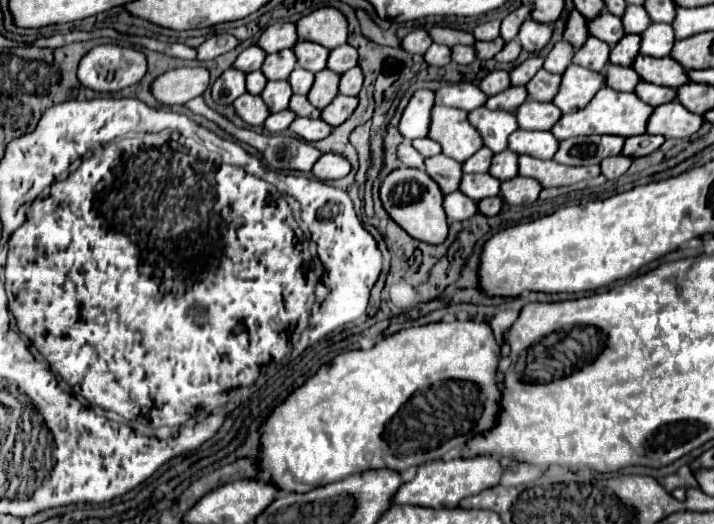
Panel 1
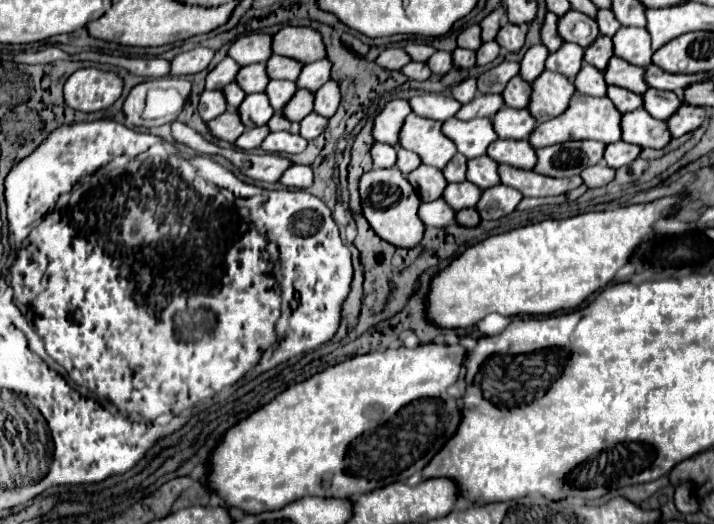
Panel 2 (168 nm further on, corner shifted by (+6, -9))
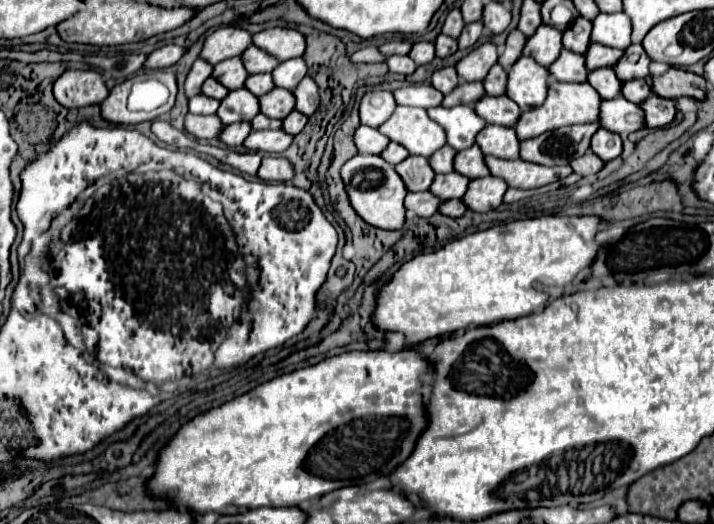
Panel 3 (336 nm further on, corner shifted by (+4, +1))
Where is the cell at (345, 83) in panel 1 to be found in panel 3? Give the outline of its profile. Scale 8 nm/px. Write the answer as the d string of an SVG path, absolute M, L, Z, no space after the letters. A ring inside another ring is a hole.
M306 76L300 82L300 86L294 88L294 96L296 96L296 110L300 110L302 114L310 116L320 106L320 90L312 76Z

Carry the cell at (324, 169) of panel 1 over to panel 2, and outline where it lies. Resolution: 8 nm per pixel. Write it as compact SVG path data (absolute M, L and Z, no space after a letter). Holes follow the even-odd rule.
M292 166L284 172L284 176L280 176L278 180L282 186L288 186L288 188L300 188L300 190L306 190L312 186L312 168L310 166Z

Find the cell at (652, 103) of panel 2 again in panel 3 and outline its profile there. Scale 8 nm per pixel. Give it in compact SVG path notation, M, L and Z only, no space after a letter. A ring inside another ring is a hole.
M630 80L622 84L622 96L630 102L642 104L650 94L652 94L650 80Z

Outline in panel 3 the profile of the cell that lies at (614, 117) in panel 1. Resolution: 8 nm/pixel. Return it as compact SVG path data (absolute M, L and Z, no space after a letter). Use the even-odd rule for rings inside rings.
M550 80L550 90L548 90L548 98L540 108L528 110L522 114L522 118L518 120L516 126L516 134L522 140L540 136L544 132L550 130L558 130L562 126L574 126L574 124L600 124L600 104L602 98L600 94L588 84L568 84L568 82L558 82L558 80Z

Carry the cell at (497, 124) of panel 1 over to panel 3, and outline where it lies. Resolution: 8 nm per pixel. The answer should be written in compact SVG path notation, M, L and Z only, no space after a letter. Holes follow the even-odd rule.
M438 106L434 110L428 110L428 114L446 130L448 144L456 150L470 148L476 142L476 136L486 126L486 122L482 122L472 106Z

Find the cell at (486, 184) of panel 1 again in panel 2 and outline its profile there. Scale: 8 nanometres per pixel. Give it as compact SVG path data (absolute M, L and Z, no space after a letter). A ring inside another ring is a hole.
M460 182L460 184L448 184L444 188L444 200L450 208L462 210L462 208L474 208L476 202L480 200L482 190L476 188L472 182ZM462 204L462 206L460 206Z

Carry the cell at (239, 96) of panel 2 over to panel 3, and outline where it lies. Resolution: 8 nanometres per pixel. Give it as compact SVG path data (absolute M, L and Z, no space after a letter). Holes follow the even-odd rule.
M208 78L208 80L204 82L204 86L202 86L202 94L210 96L210 98L218 98L218 100L226 98L228 92L230 92L230 90L228 90L220 80L216 80L216 78Z

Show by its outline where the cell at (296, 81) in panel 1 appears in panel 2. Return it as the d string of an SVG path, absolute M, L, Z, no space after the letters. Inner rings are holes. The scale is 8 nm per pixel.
M270 80L268 88L264 92L266 92L268 100L272 102L274 112L280 112L286 106L286 102L294 96L296 84L290 80Z

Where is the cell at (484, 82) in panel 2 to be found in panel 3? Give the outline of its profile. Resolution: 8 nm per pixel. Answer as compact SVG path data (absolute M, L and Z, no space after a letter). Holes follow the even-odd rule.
M480 44L456 64L456 70L466 82L482 82L488 76L490 68L498 64L498 56L500 54L496 44Z

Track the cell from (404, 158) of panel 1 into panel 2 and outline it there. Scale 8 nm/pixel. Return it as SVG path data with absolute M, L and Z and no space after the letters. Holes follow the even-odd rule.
M374 142L370 148L370 156L372 156L372 164L374 168L390 168L396 162L396 148L392 148L390 144L380 144Z

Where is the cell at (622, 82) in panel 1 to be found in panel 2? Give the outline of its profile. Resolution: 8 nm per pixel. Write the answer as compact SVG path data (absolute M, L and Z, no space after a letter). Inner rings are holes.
M584 64L584 68L580 68L580 72L574 78L574 88L576 88L576 92L586 94L586 96L604 96L606 82L598 68Z

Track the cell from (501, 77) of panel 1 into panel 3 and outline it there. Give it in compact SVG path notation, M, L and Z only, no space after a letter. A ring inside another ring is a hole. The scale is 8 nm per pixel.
M440 68L432 74L432 84L442 90L442 94L450 94L460 84L460 76L456 68Z

